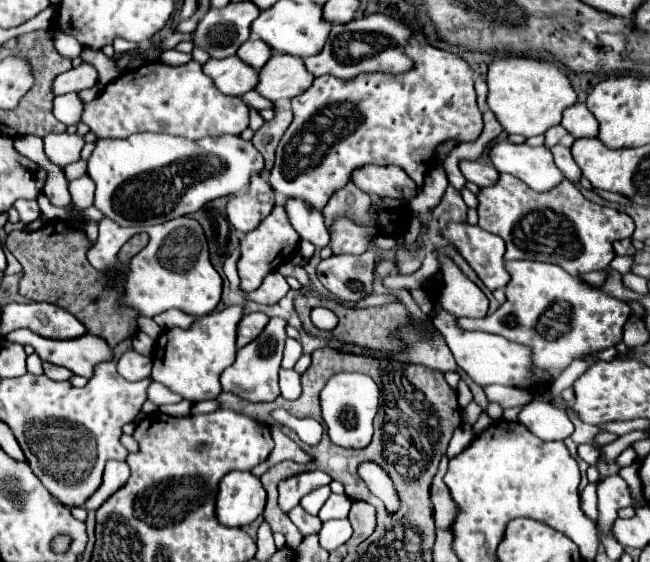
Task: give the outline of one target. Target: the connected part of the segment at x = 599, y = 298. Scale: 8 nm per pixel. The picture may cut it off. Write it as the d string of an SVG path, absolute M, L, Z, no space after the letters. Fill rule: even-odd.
M507 261L511 281L507 285L507 301L491 315L480 319L459 318L460 328L501 335L513 343L531 349L533 363L557 377L575 357L613 347L621 341L623 323L631 309L627 303L587 287L559 265L537 261Z

